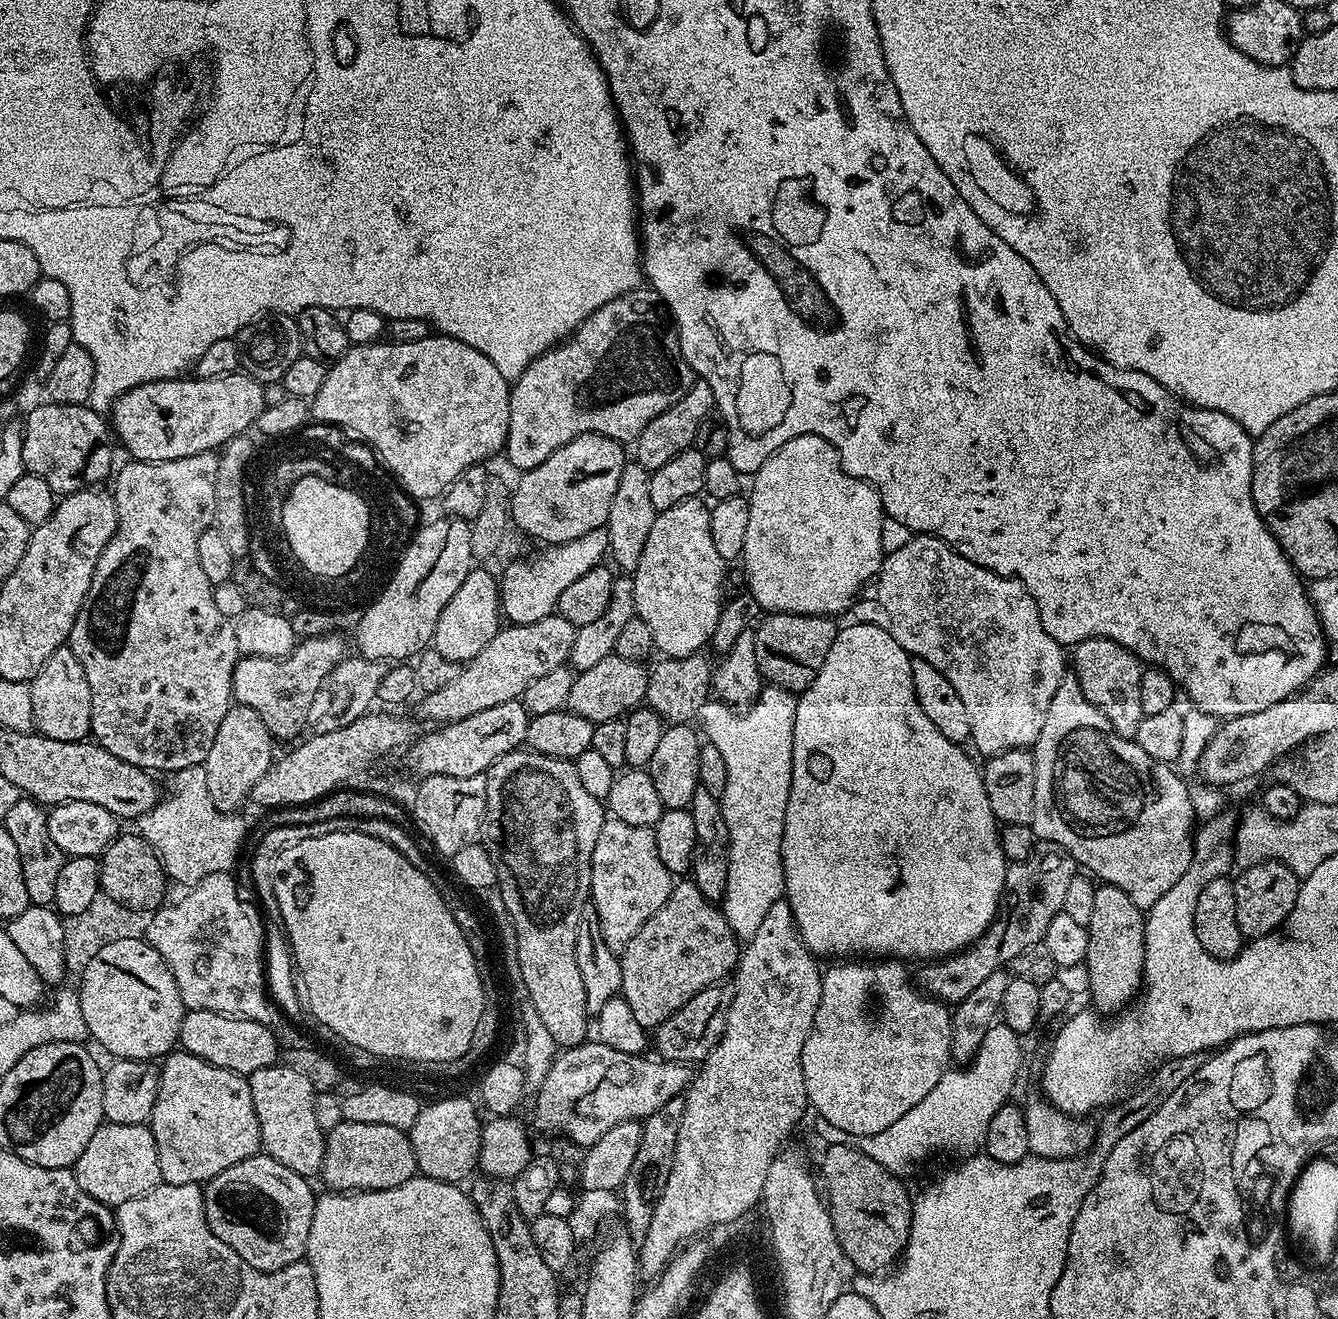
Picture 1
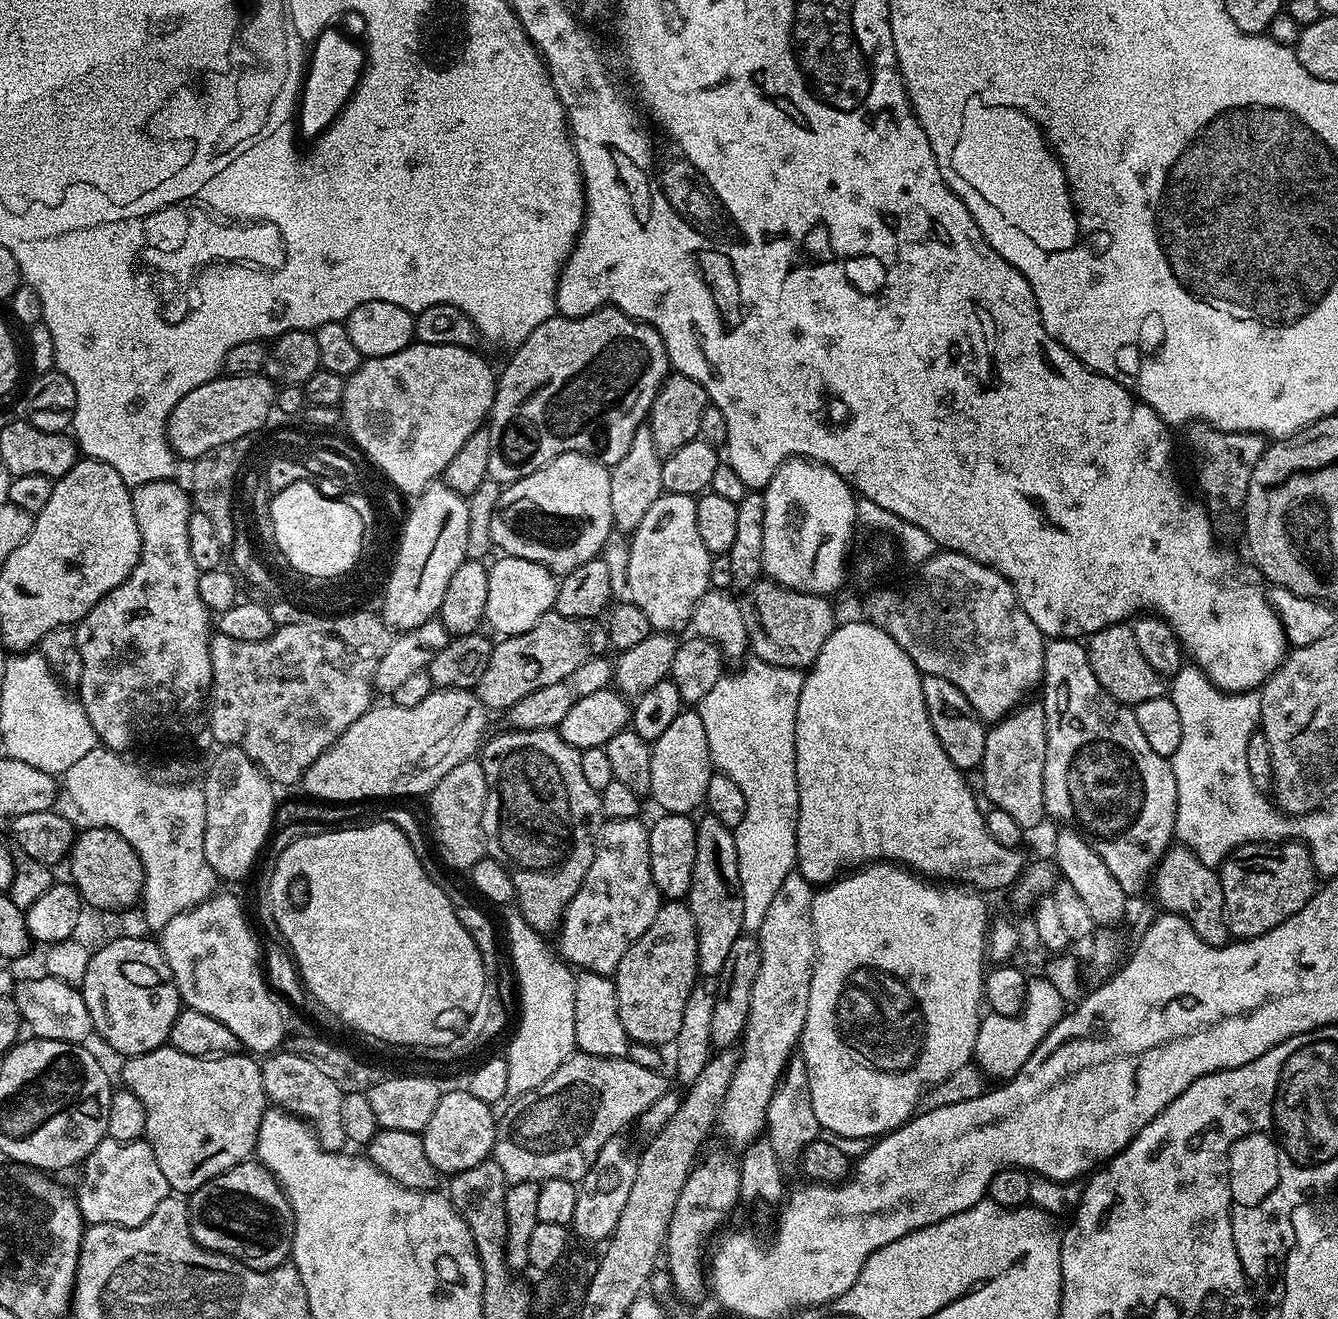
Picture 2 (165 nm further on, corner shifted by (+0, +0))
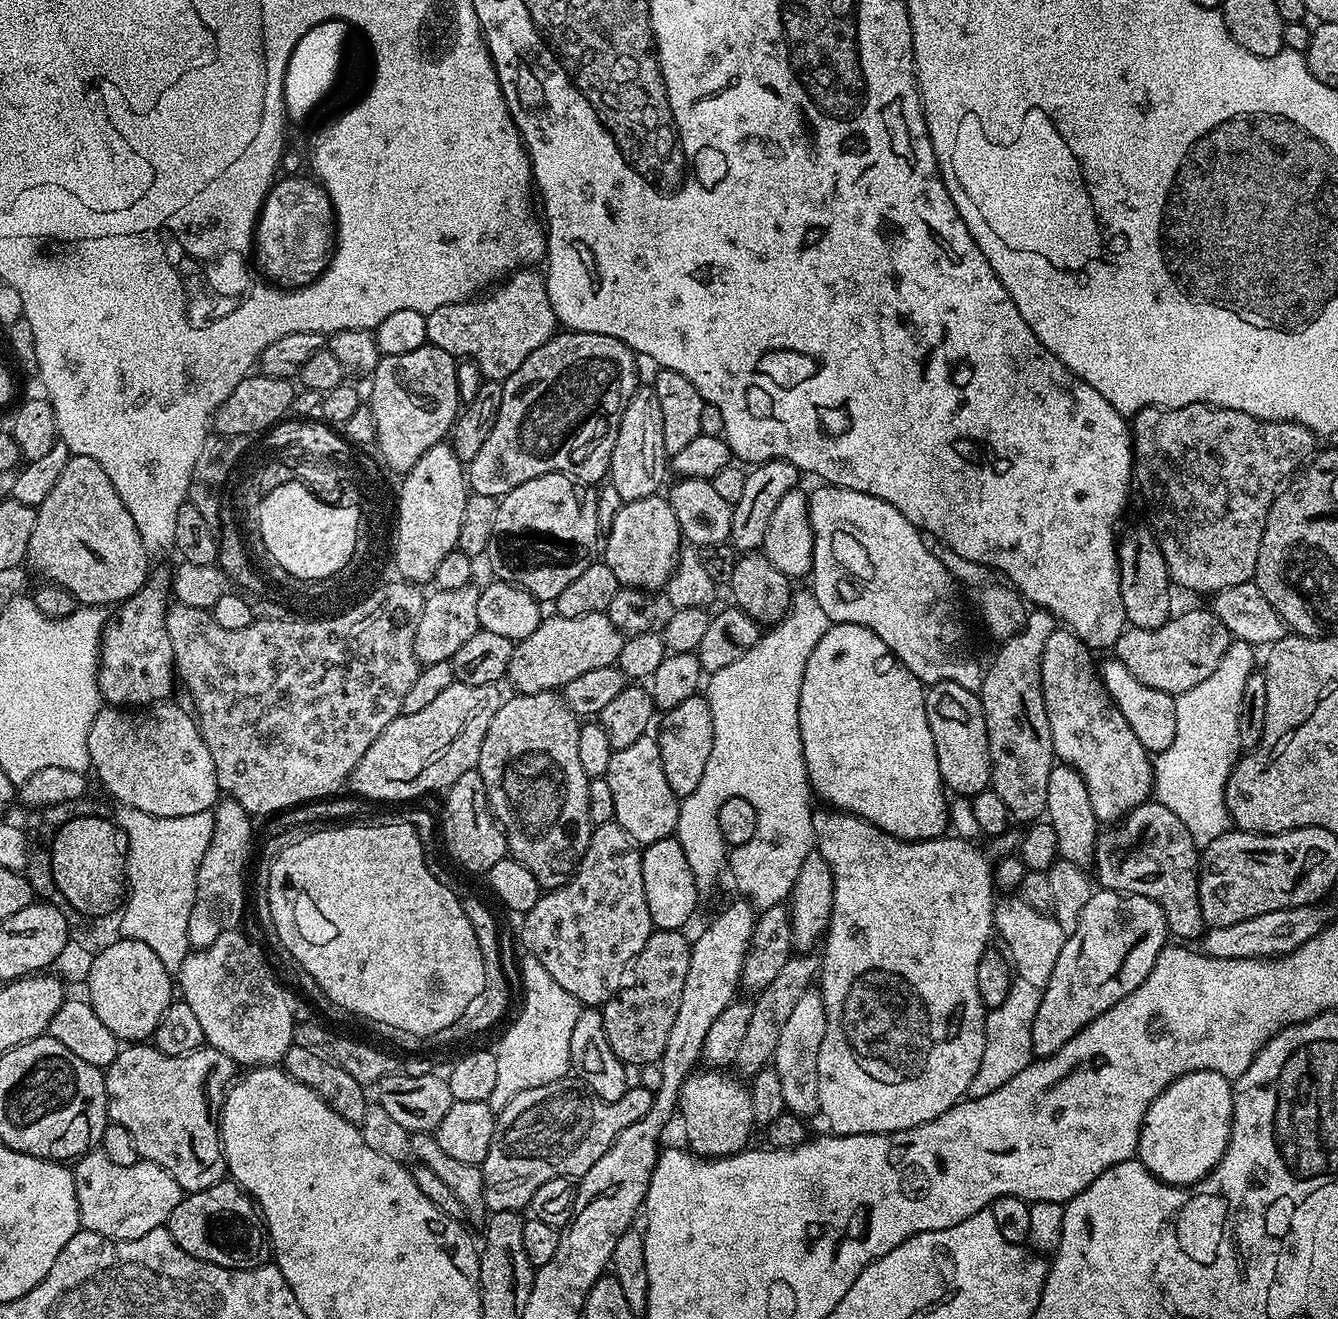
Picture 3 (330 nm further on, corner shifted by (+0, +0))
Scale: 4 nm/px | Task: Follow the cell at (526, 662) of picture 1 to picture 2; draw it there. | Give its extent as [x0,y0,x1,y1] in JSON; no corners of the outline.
[474,610,609,710]

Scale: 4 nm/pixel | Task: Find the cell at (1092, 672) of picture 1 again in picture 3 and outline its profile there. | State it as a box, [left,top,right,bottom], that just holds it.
[1114,607,1229,697]

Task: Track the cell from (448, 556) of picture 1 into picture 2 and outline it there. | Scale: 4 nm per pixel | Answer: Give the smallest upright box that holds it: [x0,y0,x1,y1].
[386,482,470,631]

